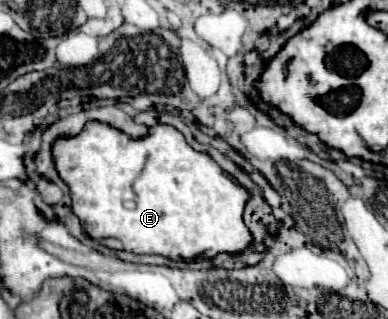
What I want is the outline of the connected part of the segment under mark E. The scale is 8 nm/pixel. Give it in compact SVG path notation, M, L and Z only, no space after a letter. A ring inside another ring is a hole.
M86 122L86 126L82 128L80 134L76 136L60 136L54 140L52 144L52 156L54 156L54 168L58 172L58 176L68 184L70 188L70 198L72 198L72 212L80 218L80 224L84 228L84 232L94 238L94 240L102 240L102 238L116 238L122 242L124 250L130 250L130 252L136 252L136 254L160 254L160 256L166 256L170 260L192 260L192 258L214 258L216 254L220 252L230 252L230 254L236 254L236 252L242 252L250 242L252 242L252 234L250 230L246 228L244 220L242 220L242 212L244 212L244 204L248 200L248 192L238 186L232 176L228 176L208 154L204 152L196 152L188 146L188 142L184 140L184 136L172 128L172 126L166 126L166 124L156 124L148 130L148 134L144 138L130 138L128 134L120 132L118 128L112 128L108 124L102 124L102 122ZM138 156L146 156L146 162L138 174Z

